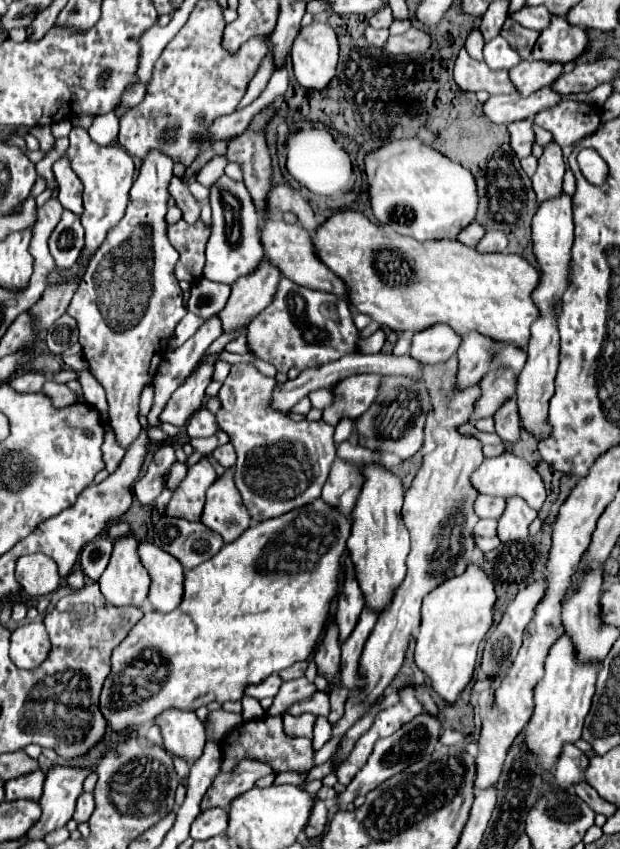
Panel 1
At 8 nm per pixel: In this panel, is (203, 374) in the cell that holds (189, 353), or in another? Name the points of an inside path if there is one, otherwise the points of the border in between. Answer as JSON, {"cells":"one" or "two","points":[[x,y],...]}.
{"cells":"two","points":[[160,424],[159,415],[165,408],[167,401],[179,388],[179,385],[182,385],[183,381],[194,373],[196,368]]}

